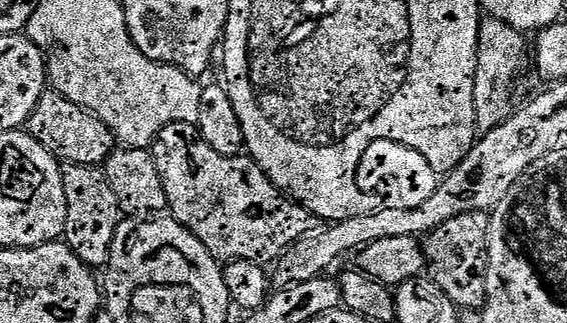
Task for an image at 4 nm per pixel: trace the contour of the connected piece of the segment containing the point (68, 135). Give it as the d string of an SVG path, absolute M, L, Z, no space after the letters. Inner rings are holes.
M46 92L39 100L35 112L28 120L27 133L39 140L39 144L43 144L43 148L50 150L53 157L62 163L101 168L115 149L113 130L106 122L56 92Z

